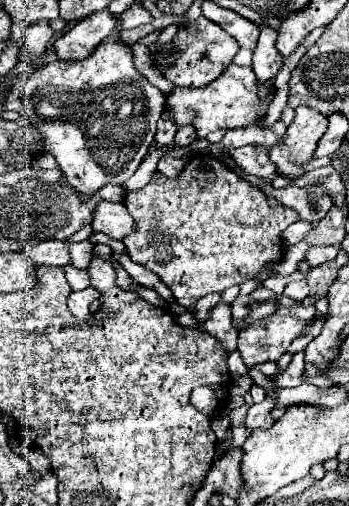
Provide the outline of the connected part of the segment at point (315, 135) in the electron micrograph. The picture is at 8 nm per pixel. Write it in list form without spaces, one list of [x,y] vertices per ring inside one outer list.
[[[297,107],[295,117],[287,127],[285,137],[273,149],[269,149],[269,159],[285,175],[303,175],[301,165],[313,159],[317,141],[327,131],[327,117],[309,107]]]

